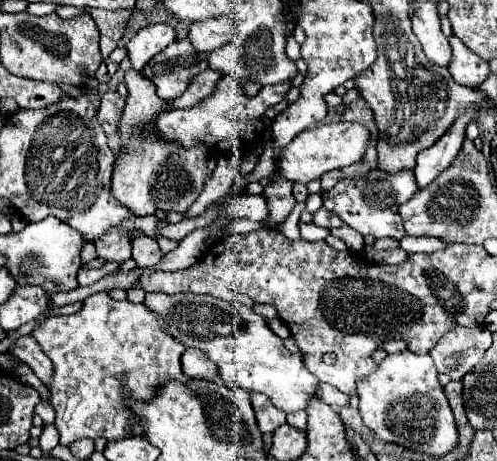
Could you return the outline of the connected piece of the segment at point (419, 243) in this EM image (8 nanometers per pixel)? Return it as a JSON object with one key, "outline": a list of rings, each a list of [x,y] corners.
{"outline":[[[406,235],[400,241],[400,247],[408,253],[434,253],[434,251],[446,249],[446,243],[440,239],[434,239],[434,237],[410,237],[410,235]]]}

